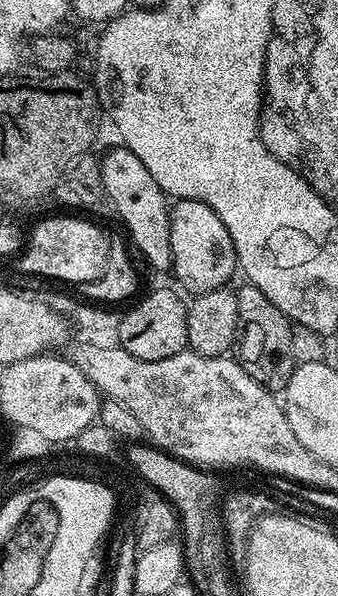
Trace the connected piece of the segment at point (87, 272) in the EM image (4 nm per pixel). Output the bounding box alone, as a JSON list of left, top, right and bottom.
[17,216,107,284]

